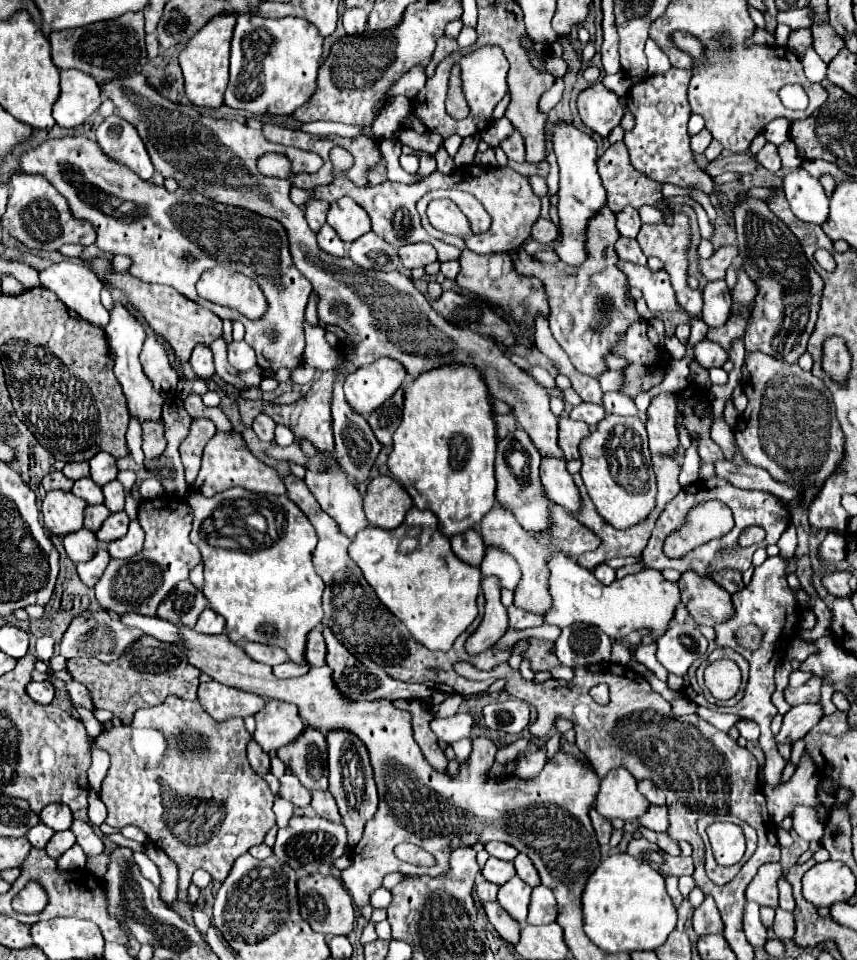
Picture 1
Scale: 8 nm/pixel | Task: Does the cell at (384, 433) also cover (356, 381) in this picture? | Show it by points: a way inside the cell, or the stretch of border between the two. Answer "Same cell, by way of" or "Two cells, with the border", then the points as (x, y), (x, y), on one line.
Two cells, with the border (368, 419), (376, 409), (379, 409), (386, 401), (389, 401), (397, 390), (403, 388)

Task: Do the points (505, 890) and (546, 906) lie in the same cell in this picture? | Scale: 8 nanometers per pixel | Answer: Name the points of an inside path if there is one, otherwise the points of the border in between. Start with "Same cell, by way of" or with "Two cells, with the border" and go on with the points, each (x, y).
Two cells, with the border (527, 925), (526, 919), (528, 916), (532, 887)

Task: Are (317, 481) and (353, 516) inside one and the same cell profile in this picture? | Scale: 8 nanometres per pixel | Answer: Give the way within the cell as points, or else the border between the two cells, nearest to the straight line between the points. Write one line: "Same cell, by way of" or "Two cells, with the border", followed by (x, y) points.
Same cell, by way of (334, 481)

